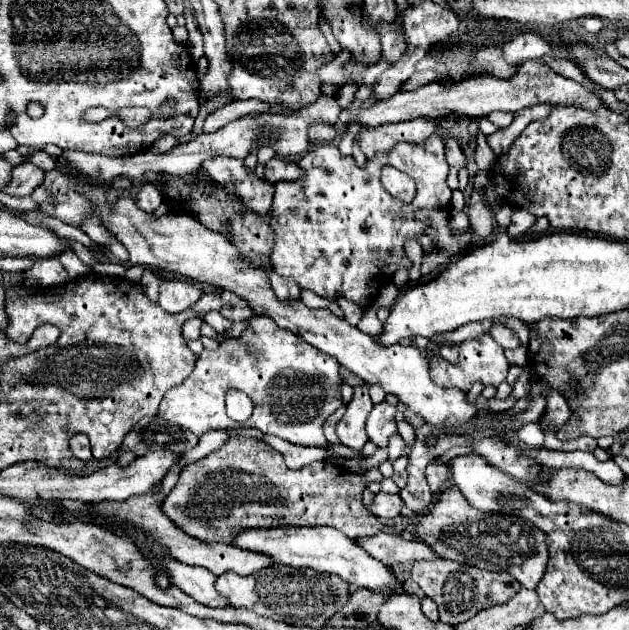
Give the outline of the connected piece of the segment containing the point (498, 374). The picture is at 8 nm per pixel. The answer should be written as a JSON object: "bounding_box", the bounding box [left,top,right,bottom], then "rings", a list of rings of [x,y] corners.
{"bounding_box":[429,333,509,393],"rings":[[[487,333],[481,335],[479,339],[471,339],[471,341],[465,341],[459,345],[459,359],[455,363],[449,363],[447,359],[443,359],[439,353],[431,357],[429,361],[429,369],[431,379],[435,385],[439,387],[455,387],[455,389],[461,389],[463,393],[467,393],[471,389],[473,383],[481,383],[483,387],[487,385],[493,385],[497,387],[499,383],[505,381],[507,377],[507,369],[509,369],[509,363],[503,355],[503,347],[499,347]]]}

